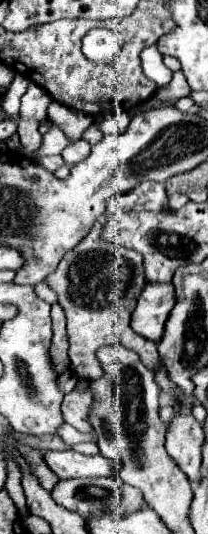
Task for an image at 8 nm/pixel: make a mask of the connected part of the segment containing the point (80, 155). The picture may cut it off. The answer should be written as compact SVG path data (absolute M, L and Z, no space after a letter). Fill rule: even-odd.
M78 139L76 143L70 143L70 145L62 151L62 157L64 157L64 161L66 161L68 165L74 165L74 163L86 159L88 151L90 151L90 149L86 147L86 141L84 141L84 139Z

